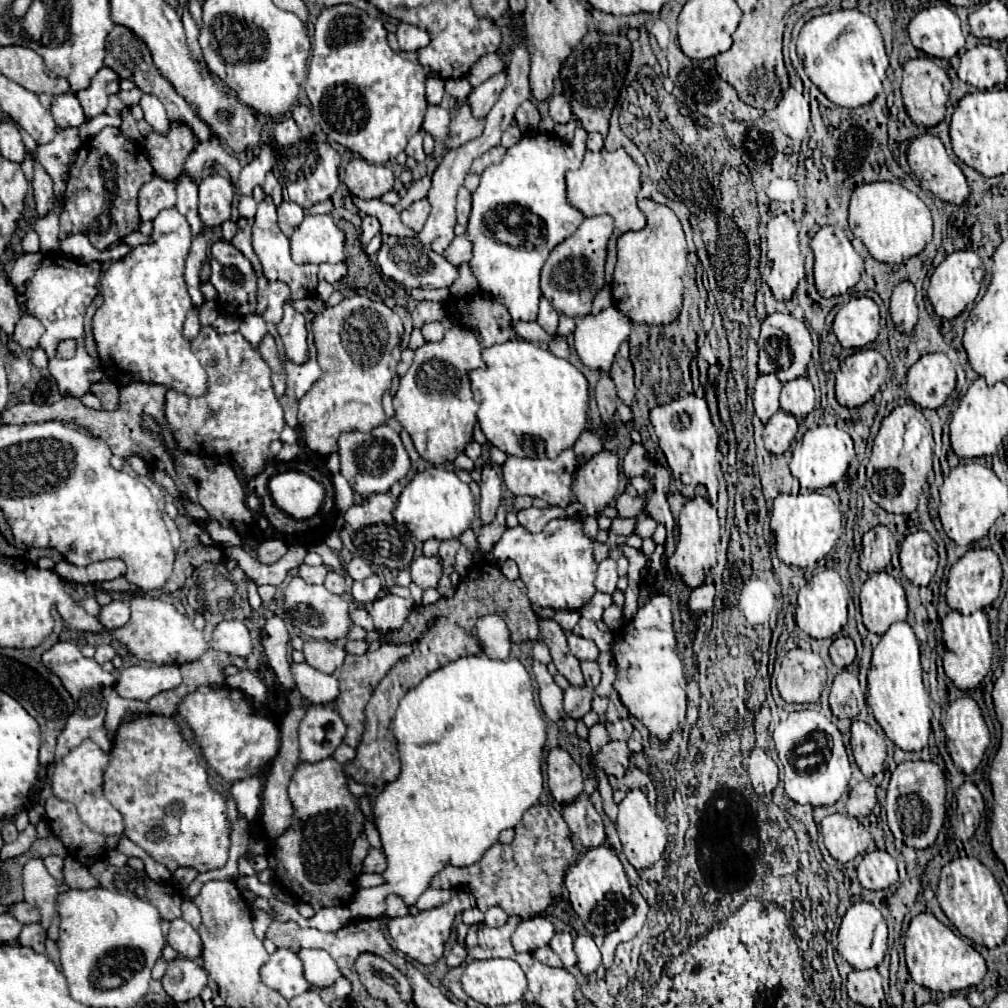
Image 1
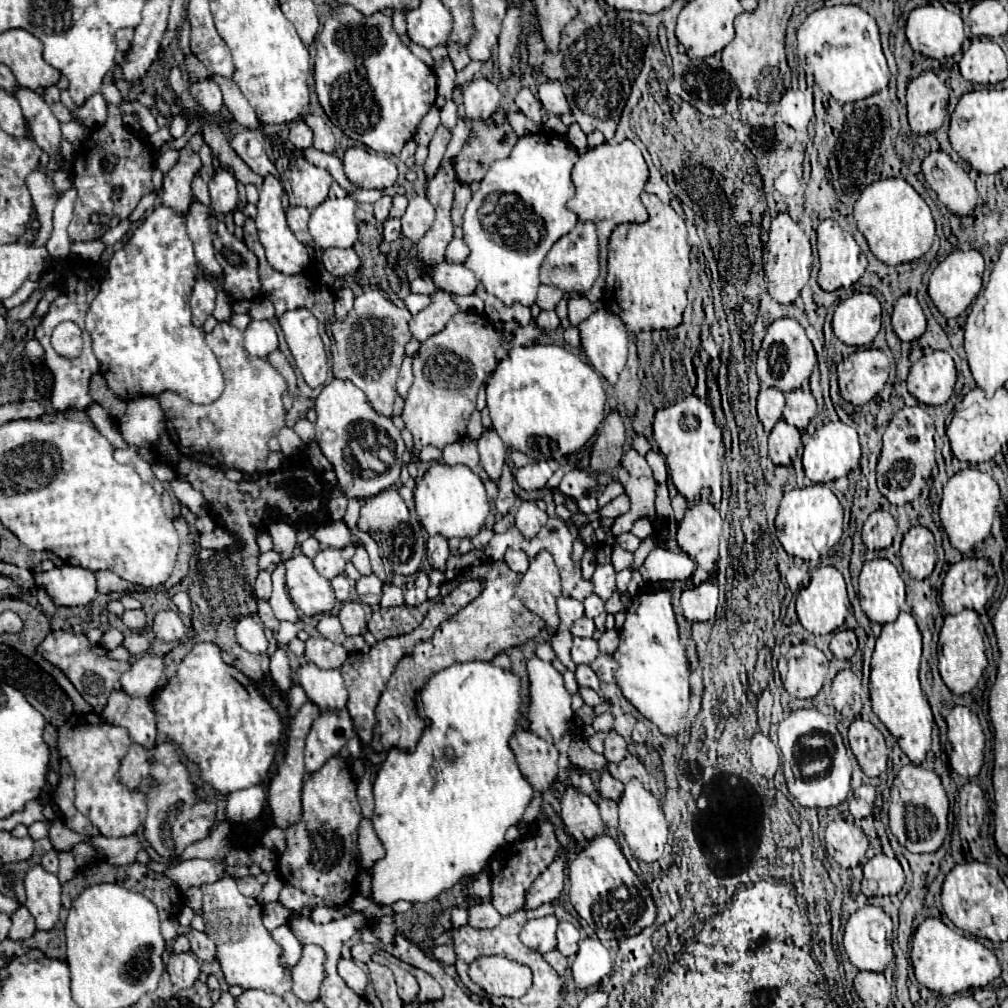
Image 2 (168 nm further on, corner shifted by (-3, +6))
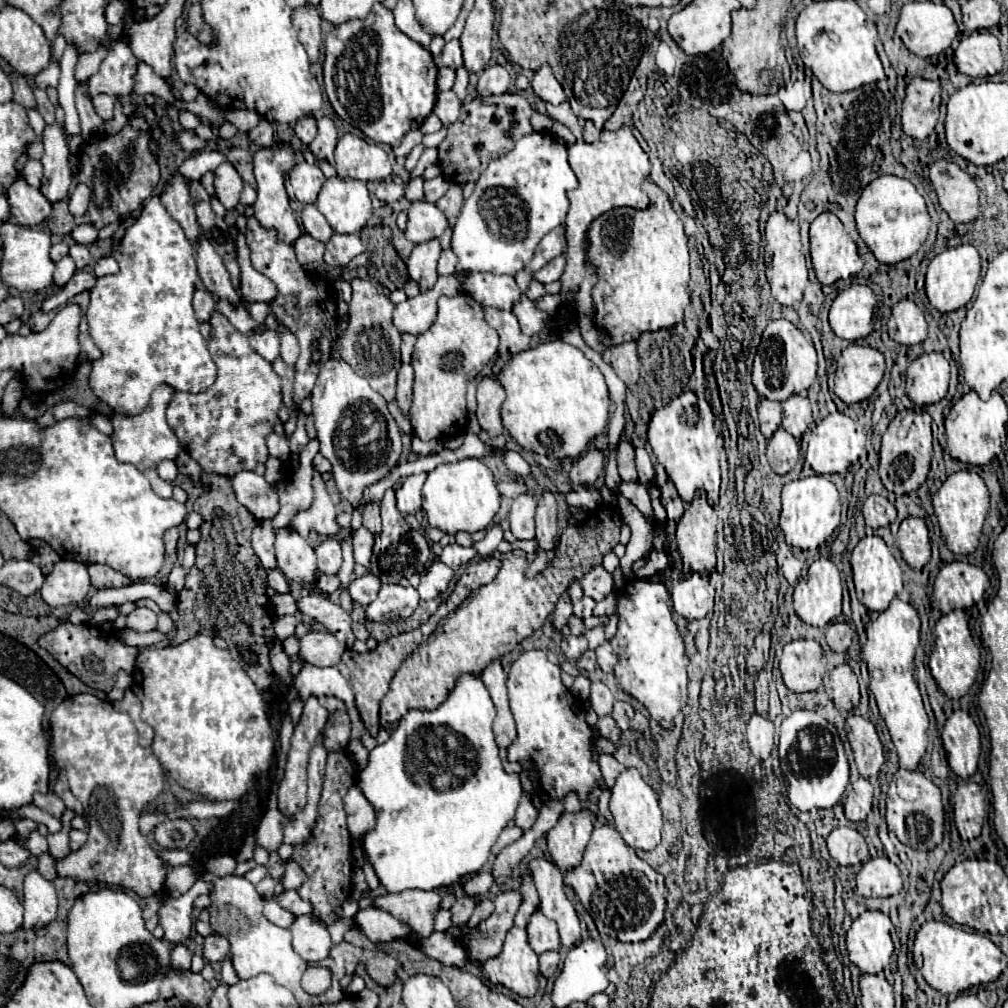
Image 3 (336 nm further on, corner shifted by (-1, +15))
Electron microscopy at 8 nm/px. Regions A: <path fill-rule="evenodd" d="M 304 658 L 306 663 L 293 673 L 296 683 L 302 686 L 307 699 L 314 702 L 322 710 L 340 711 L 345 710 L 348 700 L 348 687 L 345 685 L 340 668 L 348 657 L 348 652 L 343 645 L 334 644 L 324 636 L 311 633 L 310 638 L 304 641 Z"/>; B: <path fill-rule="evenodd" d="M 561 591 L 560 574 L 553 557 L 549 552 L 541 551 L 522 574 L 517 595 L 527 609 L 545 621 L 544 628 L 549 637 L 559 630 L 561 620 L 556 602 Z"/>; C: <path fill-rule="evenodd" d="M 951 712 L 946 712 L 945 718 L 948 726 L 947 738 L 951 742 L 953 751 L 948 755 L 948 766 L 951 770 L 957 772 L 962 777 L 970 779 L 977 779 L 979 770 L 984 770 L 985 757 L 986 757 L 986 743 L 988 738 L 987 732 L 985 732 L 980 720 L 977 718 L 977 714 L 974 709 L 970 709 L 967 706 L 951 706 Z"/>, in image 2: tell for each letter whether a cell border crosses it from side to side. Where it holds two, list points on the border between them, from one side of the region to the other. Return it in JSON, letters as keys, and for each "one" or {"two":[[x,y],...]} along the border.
{"A":{"two":[[306,663],[311,662],[319,667],[339,669]]},"B":"one","C":"one"}

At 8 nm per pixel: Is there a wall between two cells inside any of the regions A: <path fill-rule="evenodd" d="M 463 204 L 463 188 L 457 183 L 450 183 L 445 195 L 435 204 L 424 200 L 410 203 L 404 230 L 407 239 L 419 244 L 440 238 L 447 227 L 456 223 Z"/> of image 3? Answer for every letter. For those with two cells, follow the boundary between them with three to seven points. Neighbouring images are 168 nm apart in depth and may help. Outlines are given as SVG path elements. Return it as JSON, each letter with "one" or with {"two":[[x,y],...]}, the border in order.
{"A":{"two":[[436,204],[444,214],[451,224]]}}

